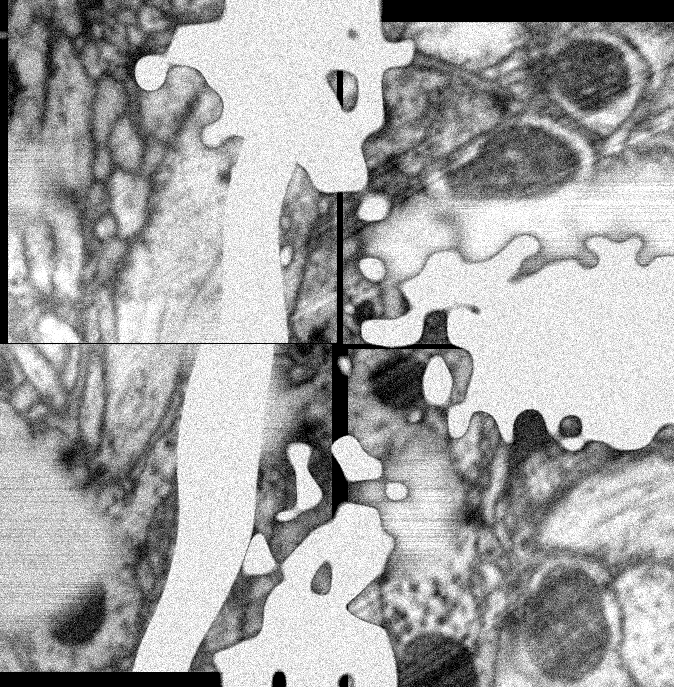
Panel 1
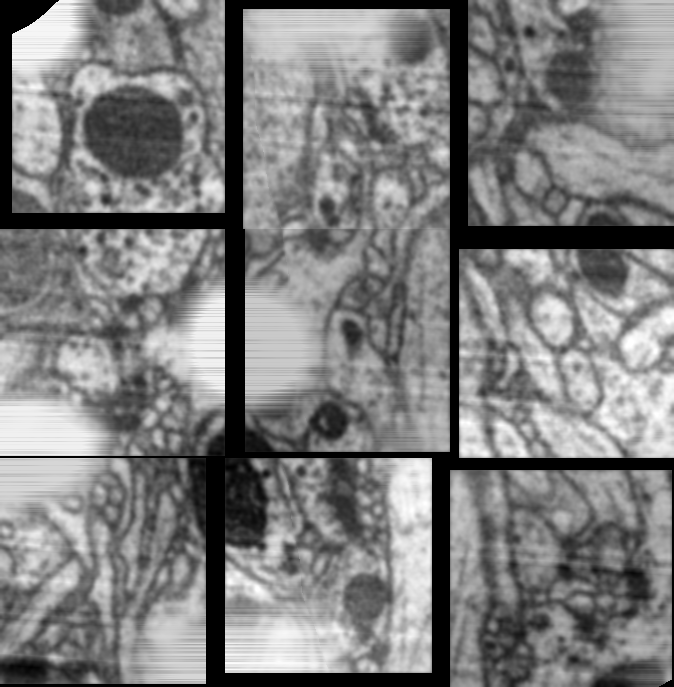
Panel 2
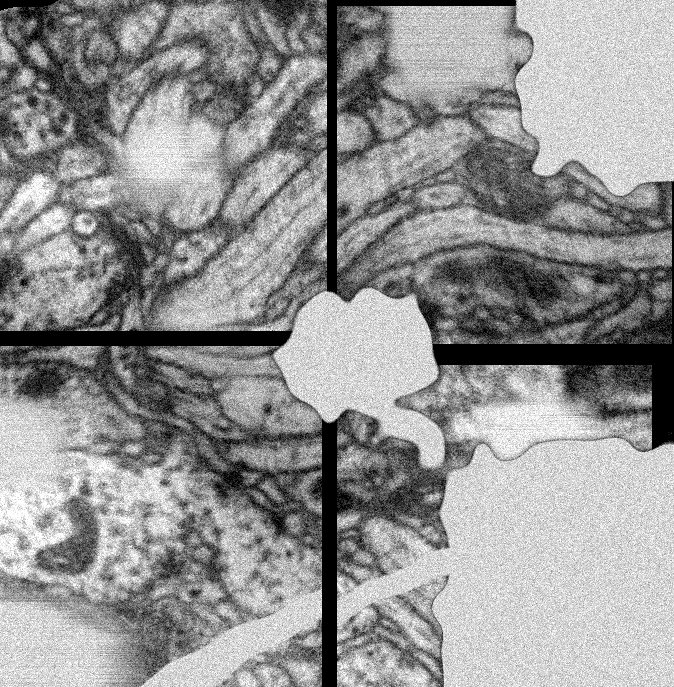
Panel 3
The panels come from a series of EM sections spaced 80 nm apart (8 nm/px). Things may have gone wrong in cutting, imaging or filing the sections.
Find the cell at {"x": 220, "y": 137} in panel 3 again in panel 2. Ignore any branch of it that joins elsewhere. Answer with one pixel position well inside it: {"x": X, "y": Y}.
{"x": 530, "y": 178}

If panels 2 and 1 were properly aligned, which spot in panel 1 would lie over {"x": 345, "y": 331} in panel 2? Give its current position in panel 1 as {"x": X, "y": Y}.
{"x": 309, "y": 350}

